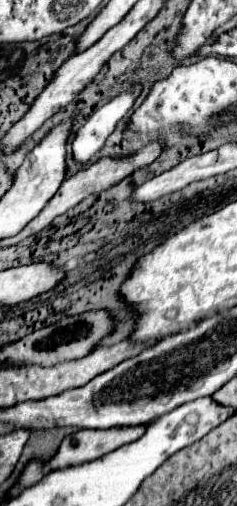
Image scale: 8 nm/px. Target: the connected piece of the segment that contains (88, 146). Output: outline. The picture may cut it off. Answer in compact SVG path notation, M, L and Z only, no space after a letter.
M134 86L126 90L124 94L116 96L102 108L94 110L94 114L86 120L86 124L76 132L76 138L72 142L74 160L78 164L86 164L106 142L106 138L114 132L114 126L118 120L132 108L136 96L140 94L140 88Z

